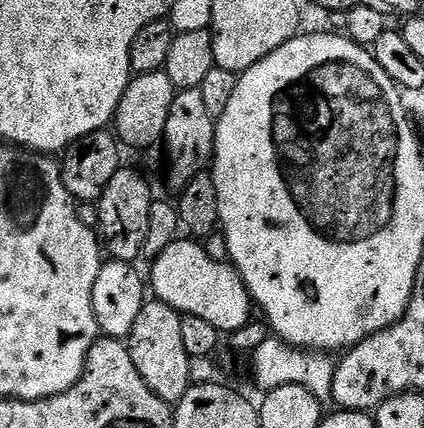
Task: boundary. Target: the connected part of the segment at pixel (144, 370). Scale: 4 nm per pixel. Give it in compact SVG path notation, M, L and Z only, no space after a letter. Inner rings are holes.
M158 301L144 302L125 346L129 362L144 388L163 403L174 405L183 400L189 389L187 363L179 340L181 319L171 308ZM187 362L187 363L186 363ZM155 394L155 395L154 395Z

